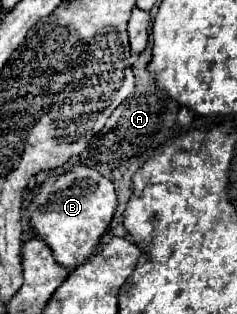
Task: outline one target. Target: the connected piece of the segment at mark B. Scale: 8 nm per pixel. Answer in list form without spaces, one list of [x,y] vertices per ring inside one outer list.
[[[73,166],[67,174],[49,178],[45,184],[41,184],[29,206],[29,220],[33,232],[39,232],[39,236],[47,240],[59,264],[71,268],[83,264],[83,260],[97,252],[103,234],[107,234],[111,226],[115,206],[117,194],[111,180],[87,166]]]

